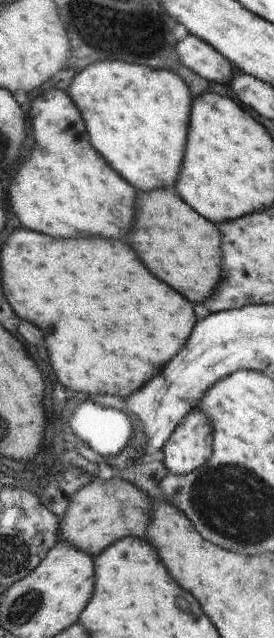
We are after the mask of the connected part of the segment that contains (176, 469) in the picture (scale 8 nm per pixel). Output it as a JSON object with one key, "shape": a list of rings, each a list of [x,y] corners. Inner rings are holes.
{"shape":[[[196,408],[175,428],[163,446],[163,464],[169,469],[169,474],[175,476],[198,473],[211,459],[212,443],[211,422]]]}

